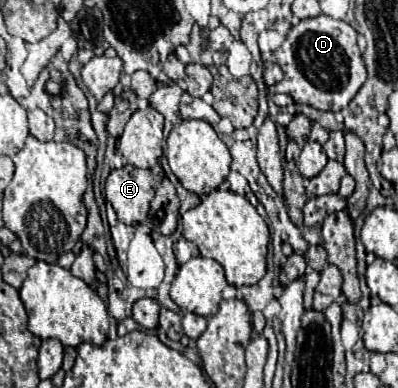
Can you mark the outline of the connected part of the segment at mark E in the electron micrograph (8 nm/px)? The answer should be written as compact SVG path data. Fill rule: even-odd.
M123 165L109 173L105 181L105 199L113 205L117 219L125 225L143 223L147 219L149 203L155 195L153 175L147 169Z

